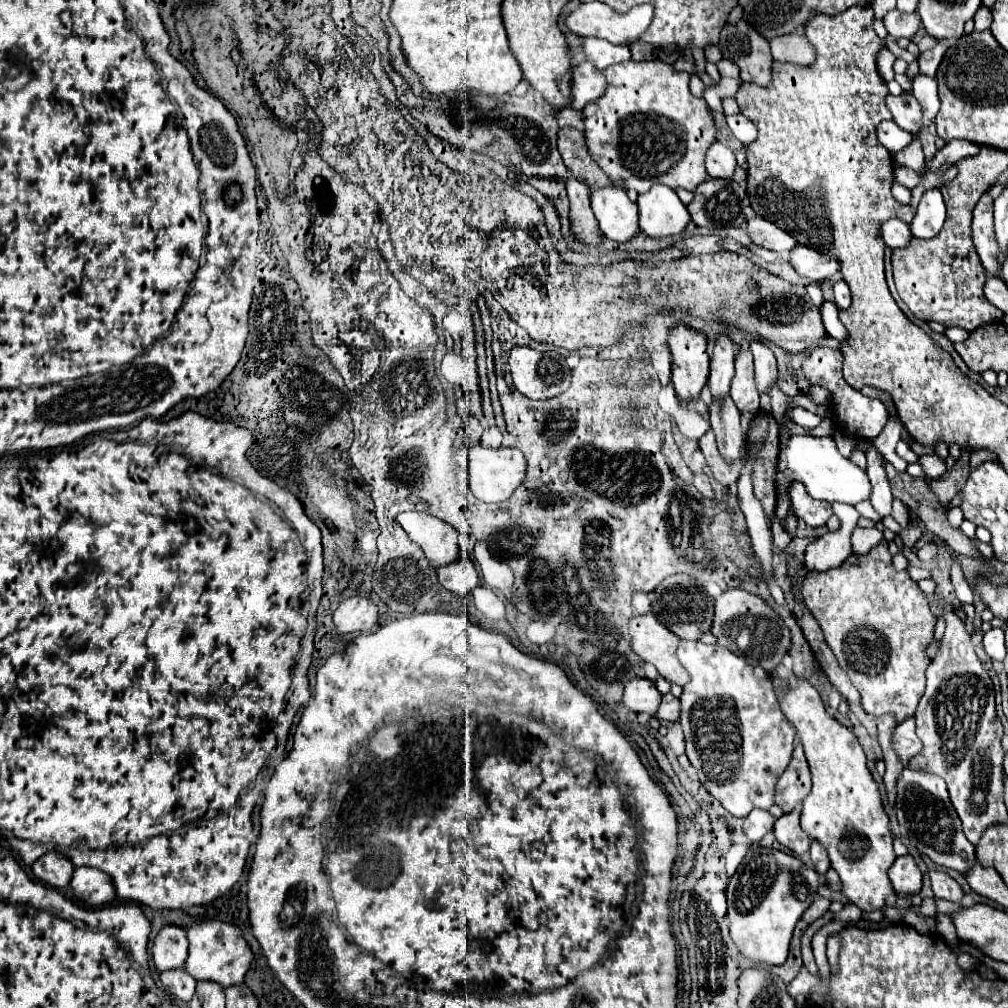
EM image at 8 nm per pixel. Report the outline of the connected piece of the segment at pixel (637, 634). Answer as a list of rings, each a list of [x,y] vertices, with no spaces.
[[[652,613],[642,617],[636,615],[630,621],[630,635],[634,653],[652,663],[664,679],[680,687],[688,683],[688,671],[676,657],[676,645],[680,643],[680,637],[668,631]]]

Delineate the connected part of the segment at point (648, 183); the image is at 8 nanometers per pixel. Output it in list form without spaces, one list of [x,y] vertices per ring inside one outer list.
[[[660,59],[640,63],[624,61],[604,69],[604,75],[608,79],[608,89],[602,97],[582,109],[582,119],[586,125],[584,135],[588,149],[614,185],[620,185],[622,189],[636,189],[642,195],[656,183],[688,191],[694,191],[700,183],[704,183],[708,179],[704,169],[704,151],[708,151],[708,145],[716,141],[716,125],[708,105],[704,105],[704,99],[690,93],[690,75],[676,71]]]

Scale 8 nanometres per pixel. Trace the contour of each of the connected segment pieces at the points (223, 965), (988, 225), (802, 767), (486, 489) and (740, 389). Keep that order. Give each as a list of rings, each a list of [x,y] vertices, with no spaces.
[[[198,921],[188,929],[188,941],[190,941],[190,955],[184,963],[184,969],[194,979],[208,979],[216,981],[222,987],[228,985],[240,985],[244,981],[246,971],[252,963],[252,951],[246,939],[242,937],[242,931],[226,921]]]
[[[986,193],[974,207],[972,219],[972,239],[974,247],[980,255],[984,269],[990,275],[1000,277],[1000,261],[998,261],[998,245],[994,235],[994,215],[992,215],[992,197]]]
[[[796,739],[794,743],[794,757],[788,765],[788,769],[782,773],[776,785],[776,803],[784,809],[784,813],[792,811],[798,803],[804,801],[804,797],[810,793],[810,769],[808,761],[804,757],[802,745]]]
[[[482,445],[470,447],[468,449],[468,459],[470,459],[470,487],[476,499],[486,501],[486,503],[500,503],[506,501],[516,487],[524,483],[526,477],[526,459],[518,449],[486,449]]]
[[[748,347],[740,349],[736,353],[736,375],[732,379],[730,395],[740,409],[740,413],[758,413],[760,409],[760,393],[756,389],[754,381],[754,363],[752,363],[752,353]]]

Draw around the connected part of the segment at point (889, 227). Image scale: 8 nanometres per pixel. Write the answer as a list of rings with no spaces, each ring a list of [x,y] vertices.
[[[890,219],[886,223],[882,223],[882,237],[886,241],[888,247],[892,249],[904,249],[910,245],[910,239],[912,239],[912,233],[910,233],[910,227],[900,221],[900,219]]]

